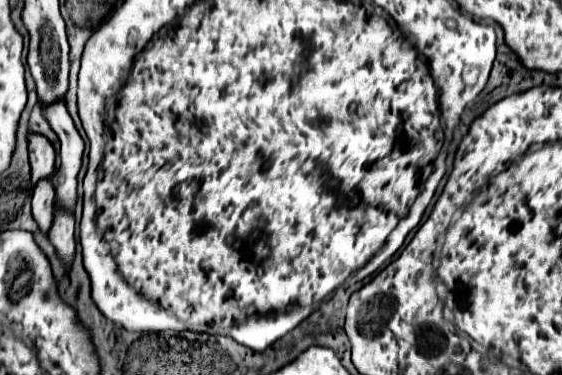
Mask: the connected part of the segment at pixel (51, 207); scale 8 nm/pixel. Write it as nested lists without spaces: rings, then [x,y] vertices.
[[[41,180],[33,192],[33,218],[45,236],[53,226],[53,216],[55,216],[53,212],[55,212],[55,188],[51,180]]]

